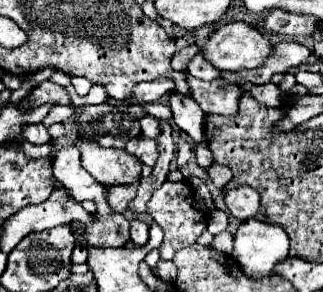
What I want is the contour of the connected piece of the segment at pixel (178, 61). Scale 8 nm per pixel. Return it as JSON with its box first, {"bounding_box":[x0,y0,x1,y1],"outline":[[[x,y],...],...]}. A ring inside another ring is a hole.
{"bounding_box":[172,42,198,72],"outline":[[[194,42],[194,44],[190,44],[190,46],[186,46],[186,48],[182,48],[180,52],[176,52],[174,56],[172,56],[172,68],[174,70],[180,70],[180,72],[184,72],[186,68],[188,68],[188,62],[190,62],[190,58],[192,56],[196,56],[198,54],[198,44]]]}

